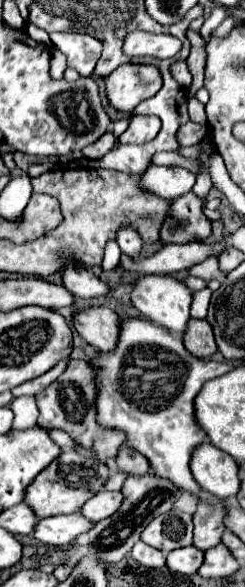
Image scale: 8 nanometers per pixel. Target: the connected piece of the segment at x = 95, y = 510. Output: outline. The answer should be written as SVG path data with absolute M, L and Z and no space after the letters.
M101 490L99 494L95 494L95 498L91 498L91 502L85 502L81 514L85 518L91 518L93 522L99 522L99 520L109 518L111 514L115 514L121 504L123 504L123 494L121 492Z

